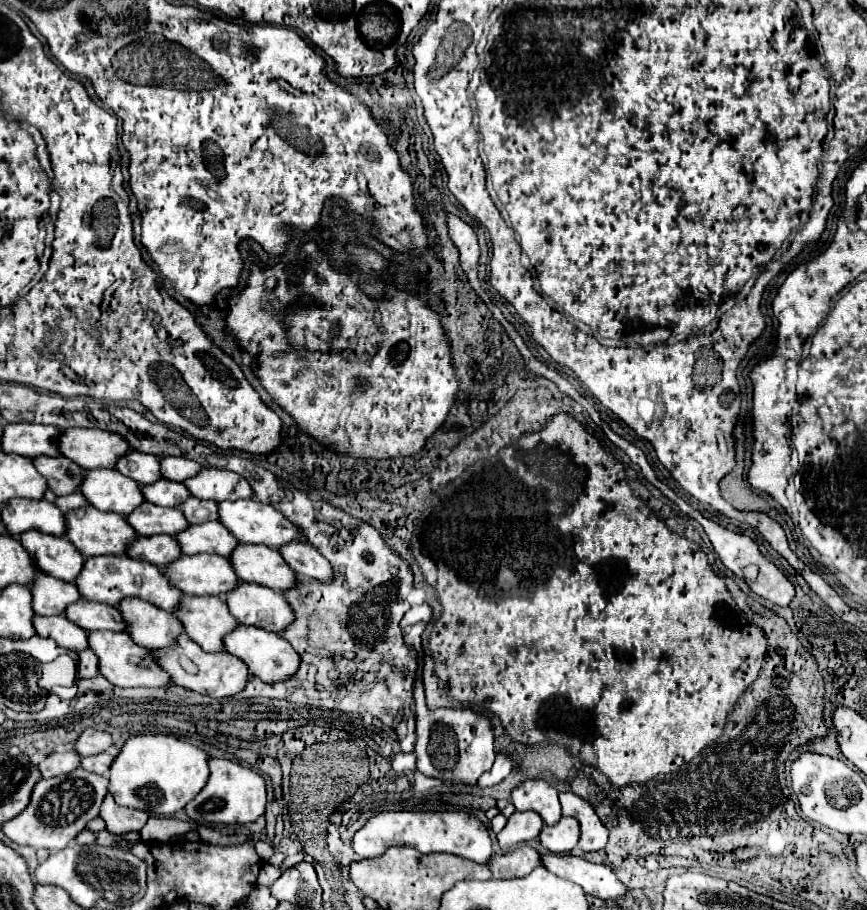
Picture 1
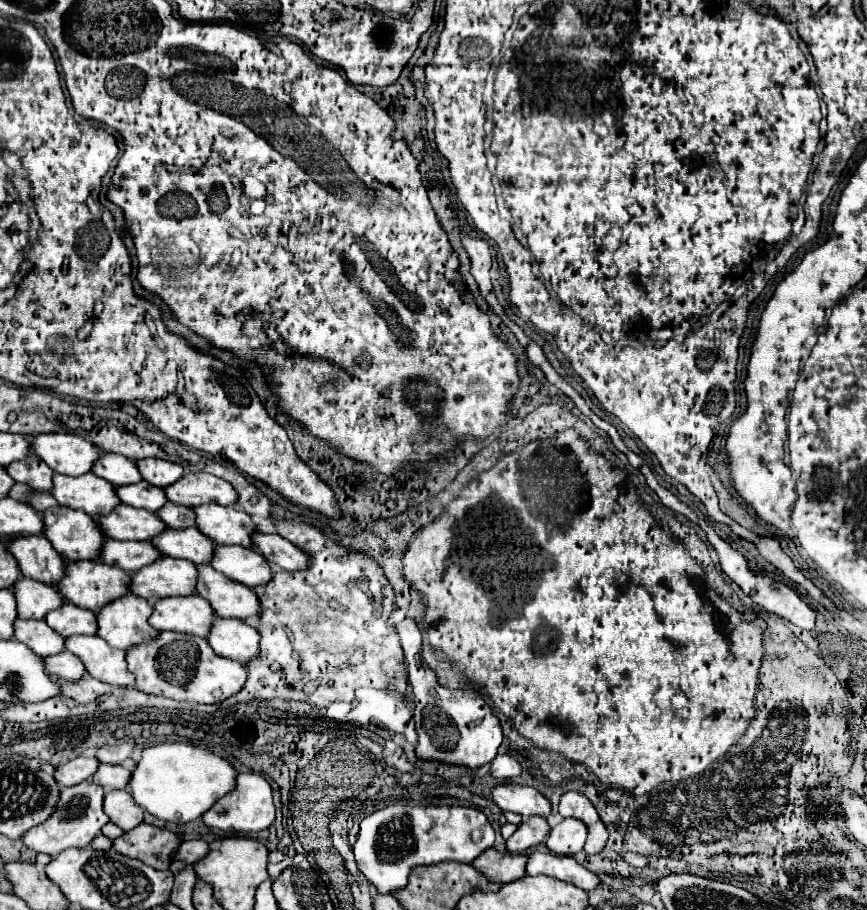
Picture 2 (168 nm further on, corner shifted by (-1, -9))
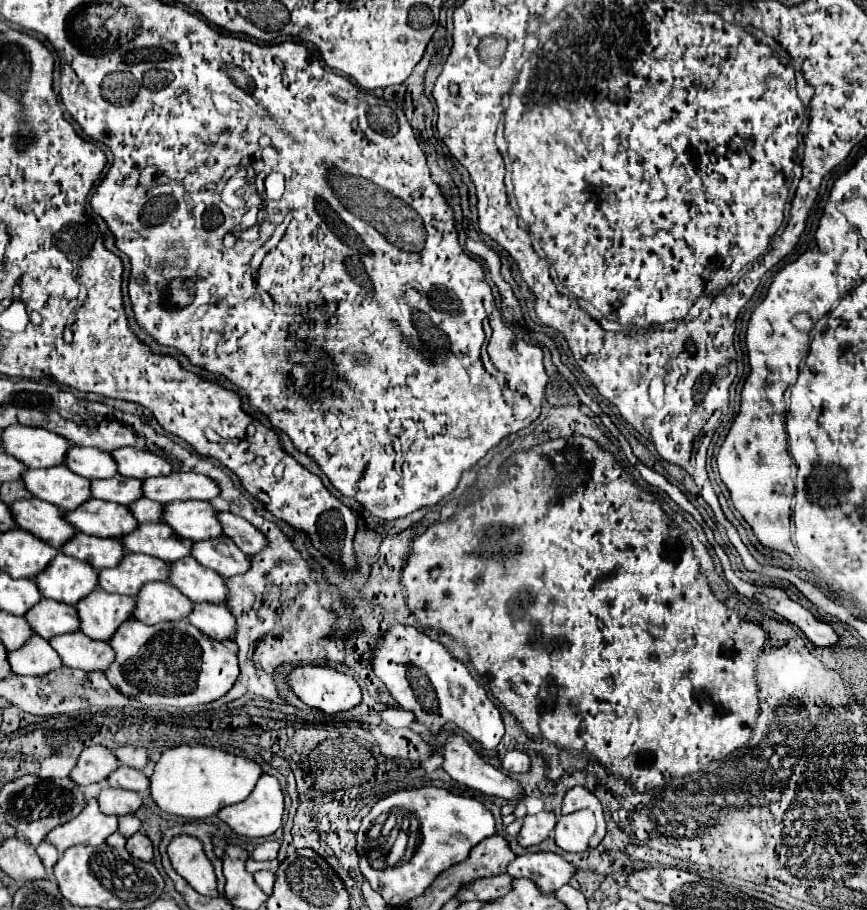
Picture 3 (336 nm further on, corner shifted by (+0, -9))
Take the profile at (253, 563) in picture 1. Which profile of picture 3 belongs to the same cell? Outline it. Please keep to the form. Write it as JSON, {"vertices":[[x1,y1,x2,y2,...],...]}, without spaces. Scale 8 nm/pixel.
{"vertices":[[227,537,195,541,191,547,191,557,195,557,203,567,217,571,221,577,241,575,249,569,249,559,243,551]]}

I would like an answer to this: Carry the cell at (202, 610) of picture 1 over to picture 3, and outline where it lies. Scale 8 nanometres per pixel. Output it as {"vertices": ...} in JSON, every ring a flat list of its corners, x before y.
{"vertices":[[147,583,147,587,139,591,133,617,147,625,155,625,185,619,191,609,193,603,171,583]]}

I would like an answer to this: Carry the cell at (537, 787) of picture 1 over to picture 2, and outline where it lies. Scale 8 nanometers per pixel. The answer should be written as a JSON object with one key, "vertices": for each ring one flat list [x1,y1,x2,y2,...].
{"vertices":[[498,785,492,789,494,803,504,809,518,813,522,817,548,817,552,813,550,801,534,787,520,787,520,785]]}

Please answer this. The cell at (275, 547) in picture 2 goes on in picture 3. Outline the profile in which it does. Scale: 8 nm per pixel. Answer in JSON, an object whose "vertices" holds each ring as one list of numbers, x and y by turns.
{"vertices":[[219,511,219,521,223,523,223,535,229,537,231,541,235,541,235,545,245,555,255,555,267,545,265,535,261,531,257,531,243,517,237,517,237,515,229,513,229,511]]}

